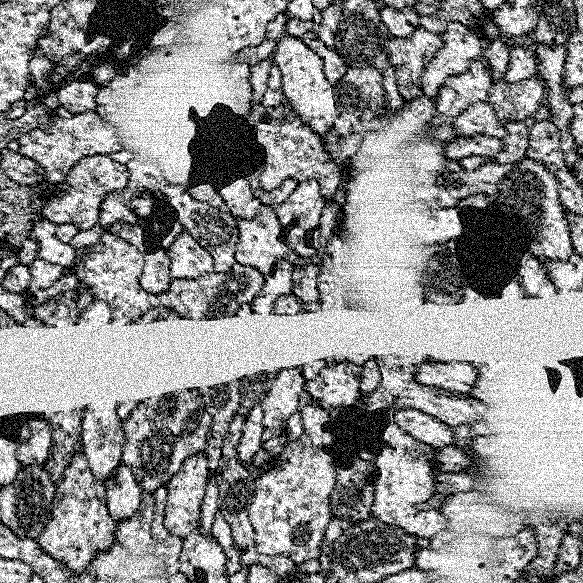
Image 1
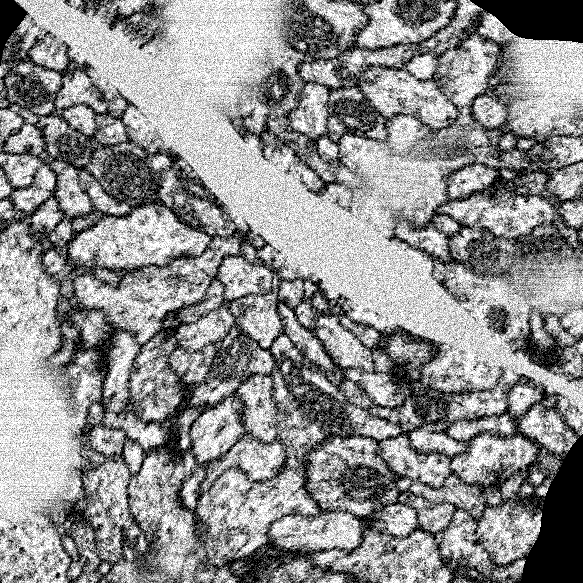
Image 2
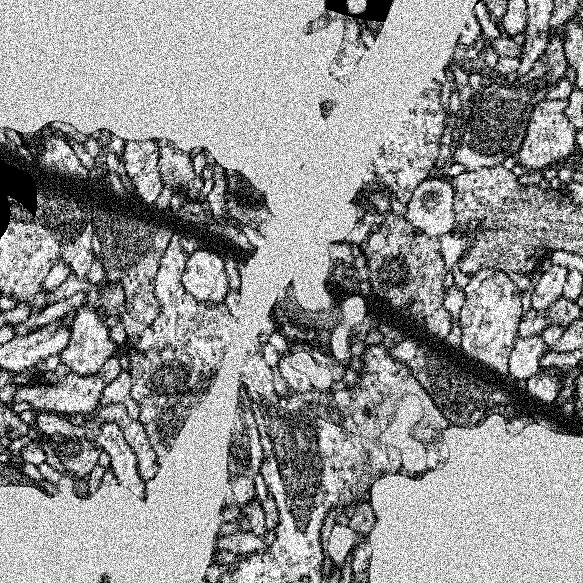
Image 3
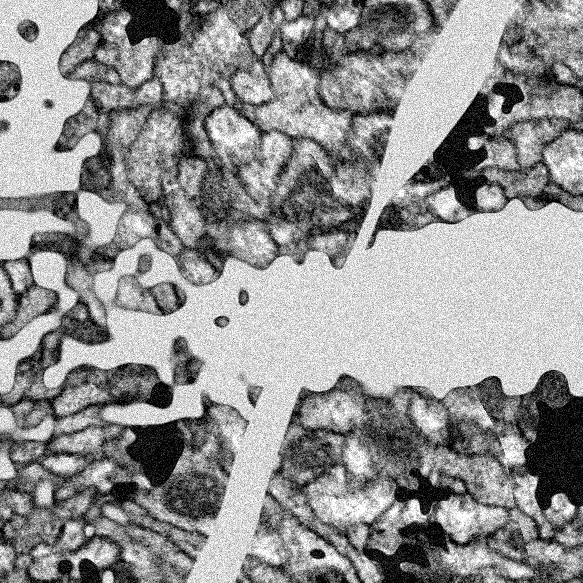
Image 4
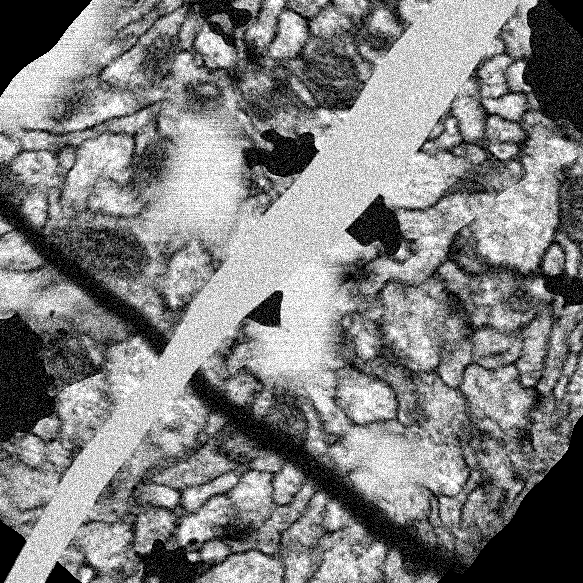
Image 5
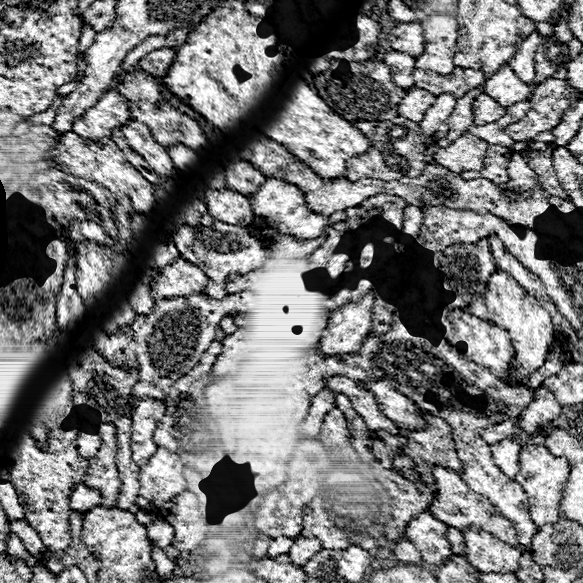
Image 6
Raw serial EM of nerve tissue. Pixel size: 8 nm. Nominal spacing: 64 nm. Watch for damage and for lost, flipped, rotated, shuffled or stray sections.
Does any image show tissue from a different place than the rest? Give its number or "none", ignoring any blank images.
3

